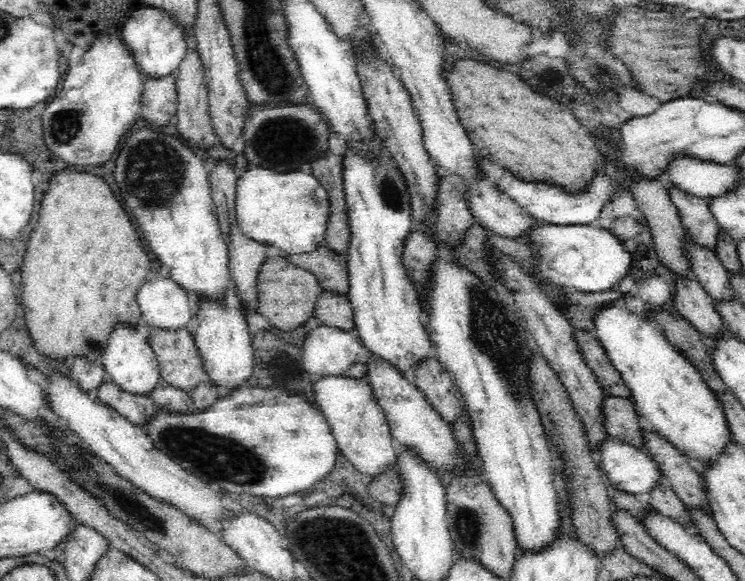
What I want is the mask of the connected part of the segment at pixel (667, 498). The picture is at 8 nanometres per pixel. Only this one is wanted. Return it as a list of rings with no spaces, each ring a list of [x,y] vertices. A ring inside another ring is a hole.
[[[668,484],[656,487],[647,498],[653,508],[660,514],[680,523],[689,533],[699,537],[697,526],[687,504],[684,504]]]

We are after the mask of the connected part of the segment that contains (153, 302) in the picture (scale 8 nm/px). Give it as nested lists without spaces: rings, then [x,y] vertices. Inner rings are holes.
[[[164,270],[164,276],[144,282],[137,292],[142,318],[153,328],[186,327],[192,318],[188,291]]]

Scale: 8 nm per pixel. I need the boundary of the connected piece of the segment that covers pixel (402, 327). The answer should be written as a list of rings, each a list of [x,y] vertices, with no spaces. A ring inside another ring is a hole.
[[[346,150],[343,156],[346,164],[345,197],[351,233],[350,247],[346,254],[349,272],[349,291],[346,295],[353,306],[356,331],[369,352],[389,360],[402,374],[411,377],[414,364],[418,364],[418,360],[422,360],[430,352],[431,330],[427,327],[427,315],[422,310],[417,287],[409,277],[403,256],[406,240],[413,231],[406,178],[397,170],[390,154],[378,164],[367,163],[366,159],[359,159],[350,150]]]

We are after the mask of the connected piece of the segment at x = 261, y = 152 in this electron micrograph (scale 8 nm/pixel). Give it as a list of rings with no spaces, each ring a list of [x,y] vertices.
[[[311,107],[251,108],[251,115],[243,124],[244,156],[252,164],[270,164],[278,170],[306,170],[315,160],[314,156],[328,148],[330,136],[331,131],[324,118]]]

